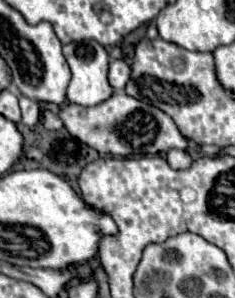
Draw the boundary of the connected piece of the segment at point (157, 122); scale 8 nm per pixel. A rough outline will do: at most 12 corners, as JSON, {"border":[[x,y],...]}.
{"border":[[123,90],[97,106],[67,104],[71,136],[99,154],[187,148],[163,110]]}

